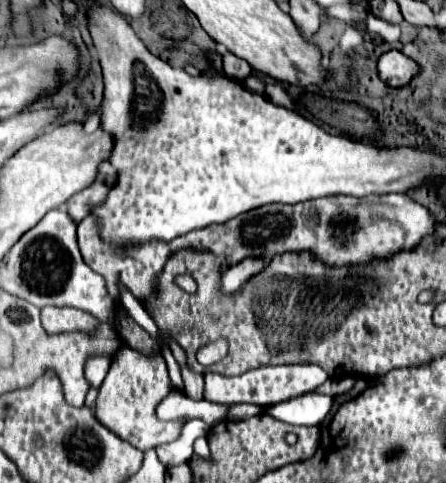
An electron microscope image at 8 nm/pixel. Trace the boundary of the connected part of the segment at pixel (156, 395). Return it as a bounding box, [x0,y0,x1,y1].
[95,345,187,451]

